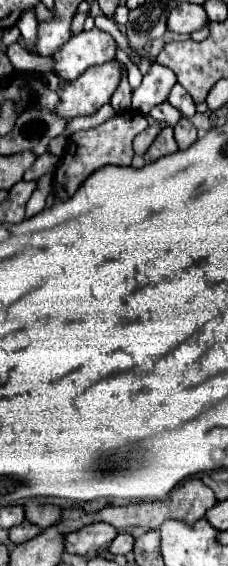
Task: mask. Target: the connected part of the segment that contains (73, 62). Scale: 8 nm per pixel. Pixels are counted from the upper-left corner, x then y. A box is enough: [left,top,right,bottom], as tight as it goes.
[52,27,116,81]

